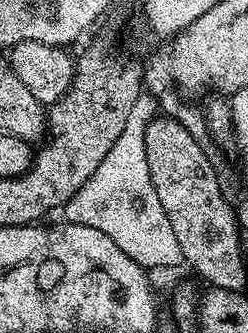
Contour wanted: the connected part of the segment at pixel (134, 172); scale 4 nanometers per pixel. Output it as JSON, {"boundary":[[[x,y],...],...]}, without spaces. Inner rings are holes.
{"boundary":[[[143,91],[131,106],[127,127],[123,127],[119,139],[115,139],[111,151],[107,151],[103,163],[99,163],[95,175],[91,175],[91,179],[87,179],[87,183],[83,183],[83,187],[79,187],[63,207],[64,220],[68,224],[103,231],[103,235],[123,251],[123,255],[135,259],[135,263],[147,271],[182,264],[179,239],[175,239],[171,219],[167,219],[167,211],[163,211],[163,203],[159,203],[155,183],[151,183],[151,171],[147,171],[145,128],[158,113],[156,99],[149,91]]]}

